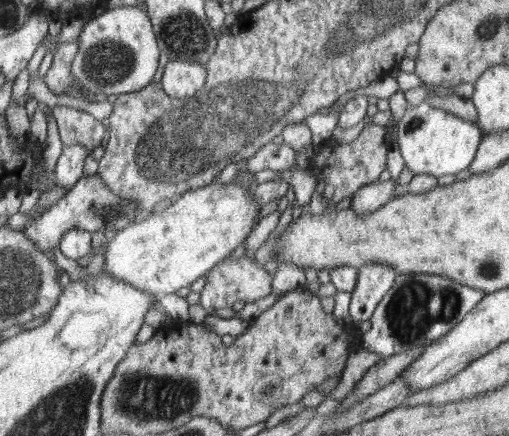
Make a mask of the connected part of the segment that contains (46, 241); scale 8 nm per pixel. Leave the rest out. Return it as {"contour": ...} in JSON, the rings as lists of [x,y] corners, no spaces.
{"contour":[[[100,173],[93,175],[84,175],[72,188],[57,200],[48,211],[42,213],[28,223],[26,234],[30,234],[29,238],[33,242],[37,242],[37,246],[41,246],[41,250],[49,254],[49,258],[54,258],[54,250],[59,248],[62,237],[69,230],[74,228],[88,231],[102,231],[110,222],[118,222],[120,216],[128,214],[126,204],[120,200],[117,194],[109,189],[104,182]]]}

